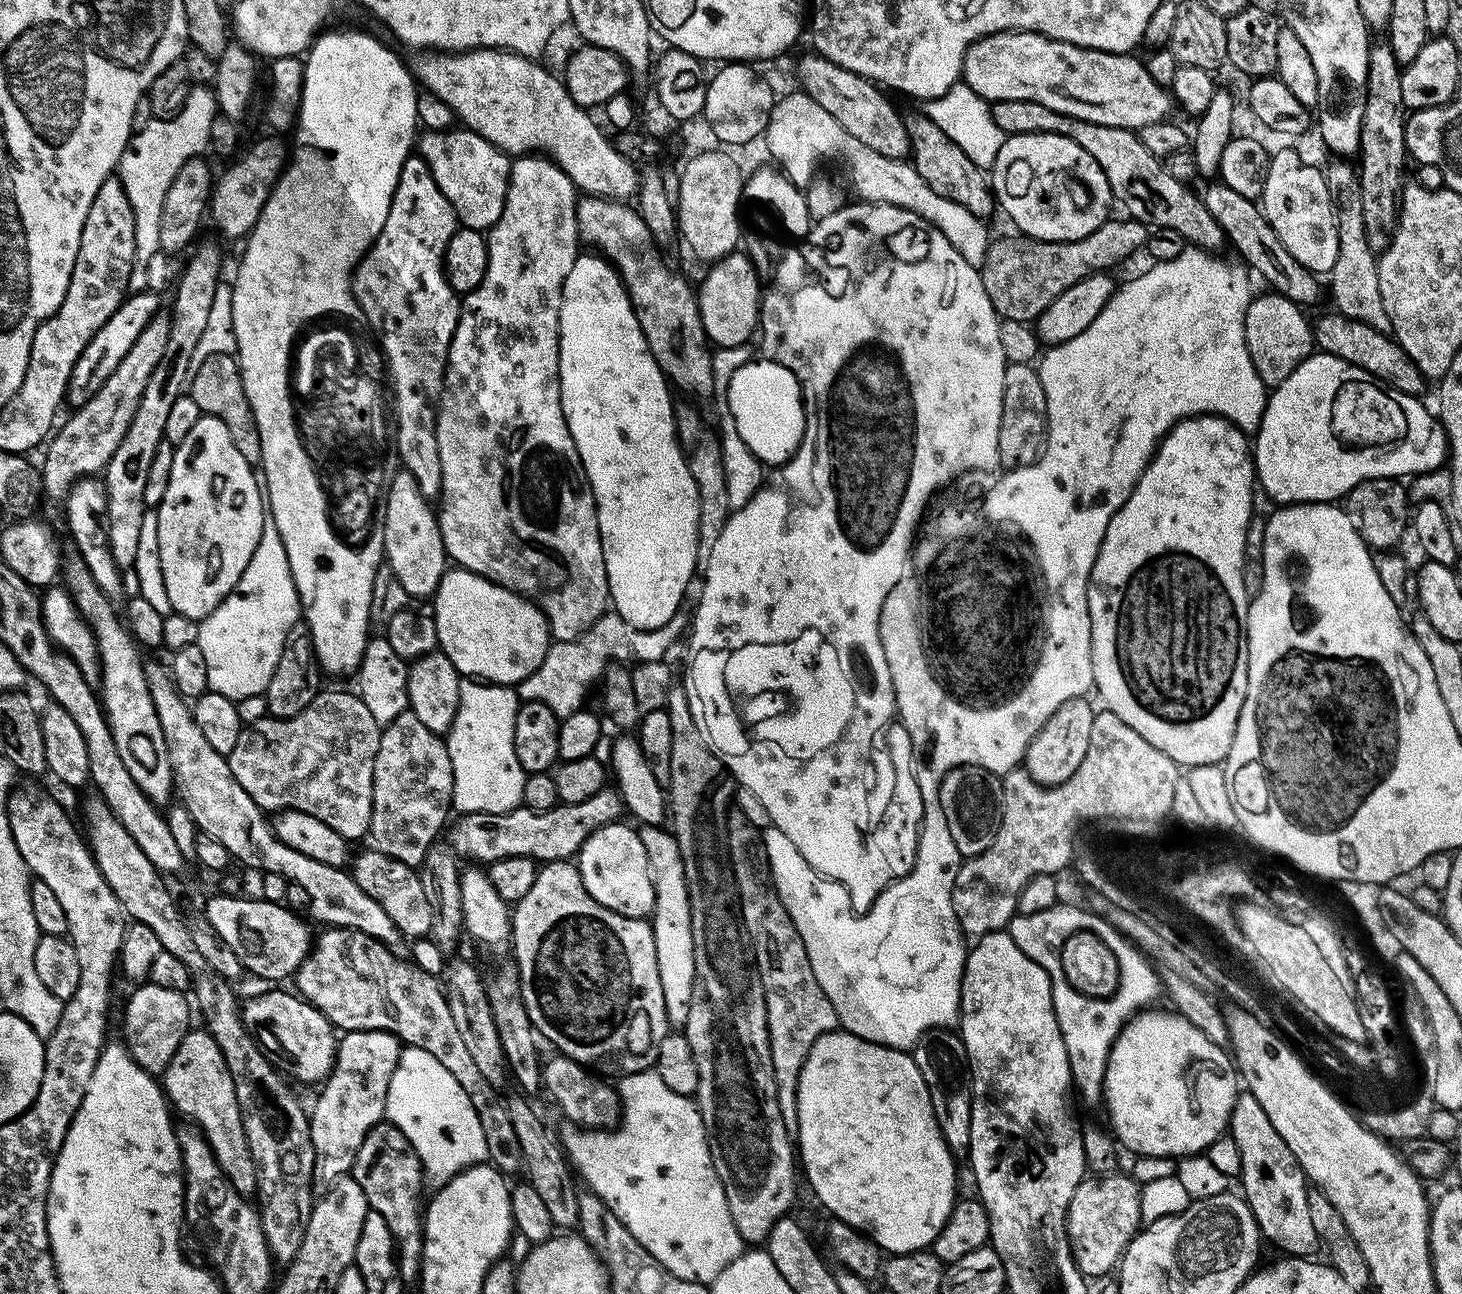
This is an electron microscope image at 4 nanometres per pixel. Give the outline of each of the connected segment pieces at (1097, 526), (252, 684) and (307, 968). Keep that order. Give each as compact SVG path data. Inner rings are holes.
M1195 246L1185 247L1180 256L1170 261L1153 263L1149 272L1136 276L1128 285L1112 293L1108 305L1078 334L1078 338L1070 338L1070 342L1062 342L1049 347L1039 357L1038 371L1040 381L1046 394L1046 443L1039 456L1030 464L1022 464L1011 469L1009 476L995 481L995 491L988 498L987 509L995 520L1014 522L1022 529L1027 540L1036 543L1032 552L996 552L996 548L976 548L976 540L972 540L972 532L976 532L976 520L972 520L972 528L968 528L968 540L964 544L948 544L948 552L940 556L940 560L932 560L932 556L924 556L924 568L916 572L916 576L906 576L900 580L890 594L886 594L886 602L880 615L880 637L882 650L886 650L886 666L890 666L889 678L892 679L896 695L896 710L905 732L910 734L910 745L932 744L929 748L920 748L916 756L920 760L940 760L941 773L952 768L961 768L964 764L985 768L997 774L1011 772L1024 759L1028 751L1028 743L1038 734L1041 726L1047 722L1062 706L1062 702L1075 700L1085 695L1087 688L1093 687L1092 679L1092 639L1090 638L1090 614L1088 613L1088 579L1090 570L1096 561L1102 538L1106 534L1106 526L1110 526L1110 518L1130 498L1133 488L1148 468L1148 461L1156 454L1164 435L1180 420L1189 416L1211 414L1224 420L1231 420L1235 428L1245 434L1257 431L1266 401L1266 386L1254 366L1248 353L1244 337L1244 315L1248 305L1254 299L1252 284L1248 281L1250 272L1243 263L1235 259L1223 260L1220 254ZM1048 624L1056 624L1060 631L1060 640L1036 640L1032 635L1036 631L1044 632Z
M265 519L262 538L254 550L254 558L250 558L238 586L206 619L199 621L197 628L200 629L194 636L194 643L200 647L206 658L209 689L235 701L250 698L252 695L263 696L266 686L270 686L270 678L274 678L274 666L278 666L278 658L282 658L286 634L290 634L301 616L298 590L290 574L286 546L282 546L282 534L278 534L278 526L272 519Z
M337 927L324 931L317 935L309 956L294 974L294 986L299 995L315 1005L333 1027L342 1032L360 1032L366 1027L364 996L372 996L368 1000L368 1012L376 1016L370 1020L373 1028L385 1027L380 1015L387 1010L388 1004L392 1004L392 1017L386 1024L387 1031L397 1036L401 1045L434 1054L434 1058L438 1058L438 1062L442 1062L442 1066L446 1066L446 1070L458 1078L478 1114L478 1122L482 1122L488 1160L492 1167L505 1174L520 1172L525 1167L522 1146L514 1134L505 1101L502 1096L500 1100L501 1093L482 1076L469 1048L462 1042L441 981L407 959L396 956L368 933Z

